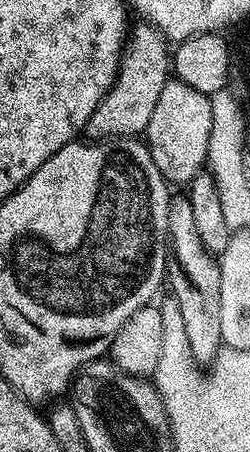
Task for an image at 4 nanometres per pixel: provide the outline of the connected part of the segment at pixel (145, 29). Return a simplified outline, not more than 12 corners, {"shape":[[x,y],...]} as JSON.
{"shape":[[156,27],[130,28],[85,135],[144,134],[173,63]]}

